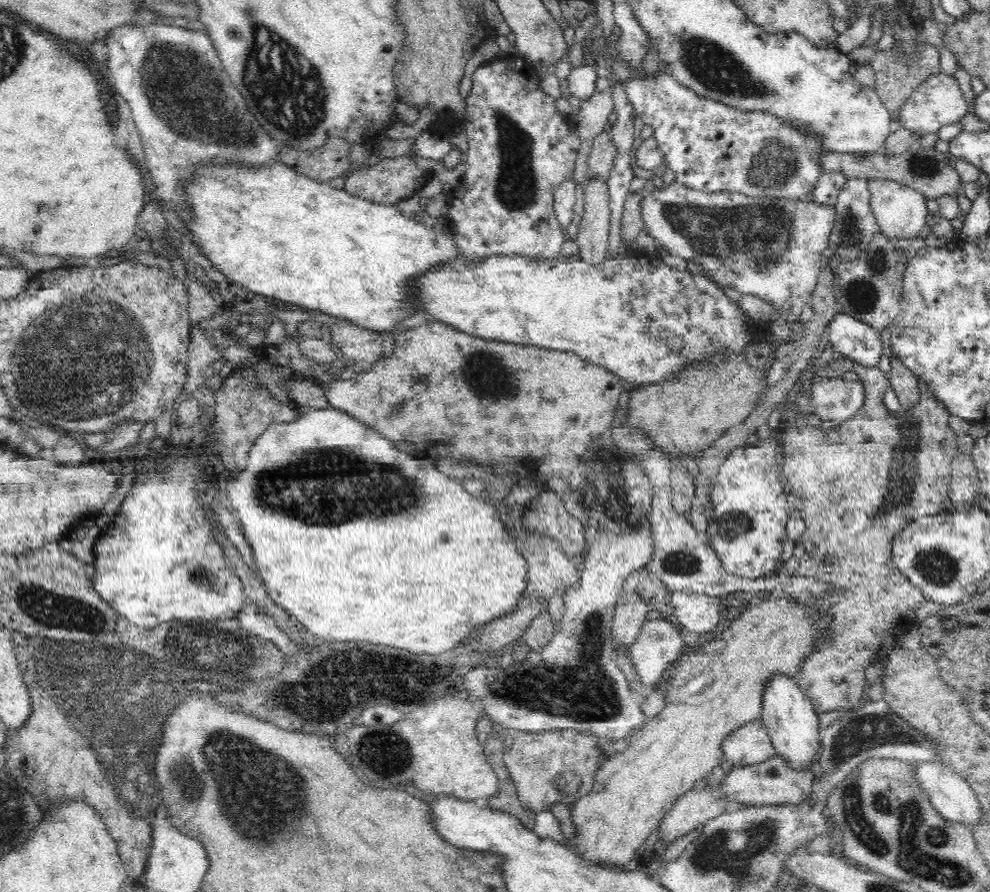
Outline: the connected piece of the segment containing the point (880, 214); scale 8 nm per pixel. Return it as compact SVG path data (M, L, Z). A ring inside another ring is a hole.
M874 180L868 184L870 207L881 233L891 239L911 239L920 236L928 218L927 198L920 192L895 181Z

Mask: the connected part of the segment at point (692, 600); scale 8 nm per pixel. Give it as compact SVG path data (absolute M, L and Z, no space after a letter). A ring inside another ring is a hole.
M672 591L669 599L673 615L692 635L719 631L728 619L721 611L723 604L710 596L692 591Z

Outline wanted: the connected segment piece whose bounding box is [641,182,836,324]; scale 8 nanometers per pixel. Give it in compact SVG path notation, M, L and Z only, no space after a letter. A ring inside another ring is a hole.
M670 183L666 188L655 188L652 192L643 192L641 213L645 226L648 227L648 234L655 240L661 252L669 253L673 256L684 258L687 262L697 262L702 266L702 272L708 278L718 283L721 287L729 286L740 292L740 294L753 294L768 300L780 313L780 317L792 323L802 319L802 308L808 300L812 298L819 279L821 270L824 268L826 259L822 258L822 251L828 248L828 237L834 226L834 217L836 216L835 208L832 204L816 204L812 199L807 200L788 200L787 198L768 198L767 196L746 196L744 194L732 194L731 192L704 192L686 188L681 184Z

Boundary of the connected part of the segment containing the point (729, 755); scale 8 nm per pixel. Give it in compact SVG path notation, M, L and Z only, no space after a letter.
M761 717L730 732L722 742L722 762L728 760L735 766L760 764L776 755L772 739Z

